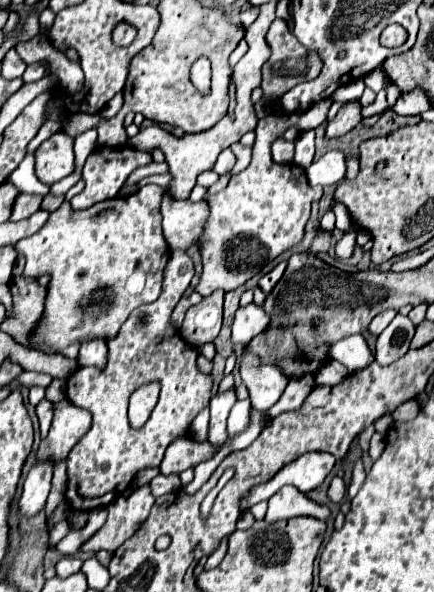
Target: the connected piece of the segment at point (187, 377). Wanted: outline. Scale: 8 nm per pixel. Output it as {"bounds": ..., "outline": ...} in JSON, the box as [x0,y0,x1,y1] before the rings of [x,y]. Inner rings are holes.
{"bounds":[66,252,212,510],"outline":[[[172,252],[166,266],[160,298],[134,310],[122,326],[118,338],[108,342],[108,366],[104,370],[78,368],[66,382],[66,396],[78,408],[92,414],[92,426],[68,454],[68,490],[66,500],[72,510],[92,510],[100,504],[110,504],[122,496],[134,476],[146,468],[158,468],[164,450],[180,436],[190,436],[194,418],[210,404],[212,374],[202,374],[196,368],[198,352],[184,344],[178,330],[170,324],[170,314],[180,302],[184,290],[194,278],[194,266],[186,252]],[[158,382],[160,398],[148,422],[142,428],[132,428],[128,422],[128,398],[142,384]]]}

